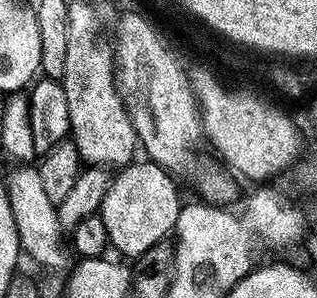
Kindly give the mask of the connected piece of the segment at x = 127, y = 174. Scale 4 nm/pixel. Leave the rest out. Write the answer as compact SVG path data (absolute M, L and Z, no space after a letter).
M149 159L140 160L117 169L108 194L104 194L100 215L113 251L123 252L126 256L145 257L156 242L167 239L173 233L183 201L178 200L178 188L171 173Z

